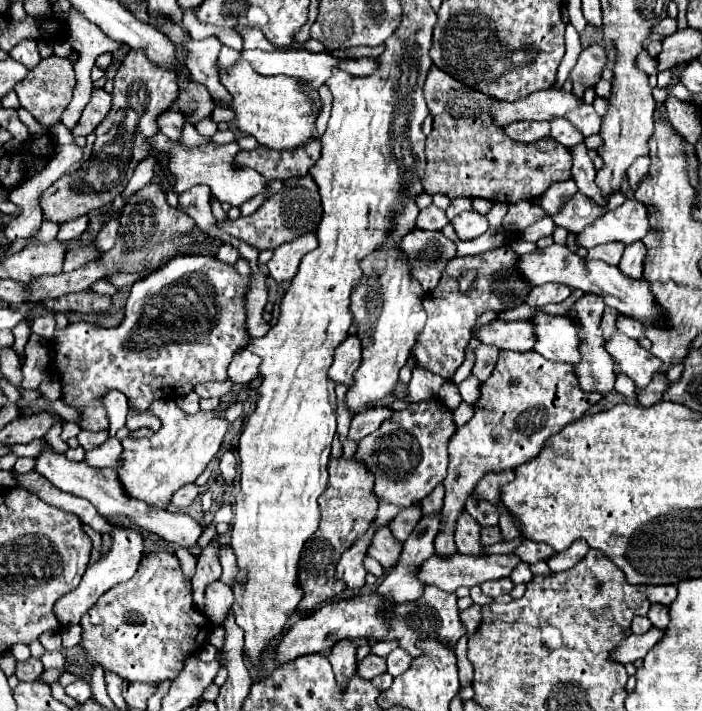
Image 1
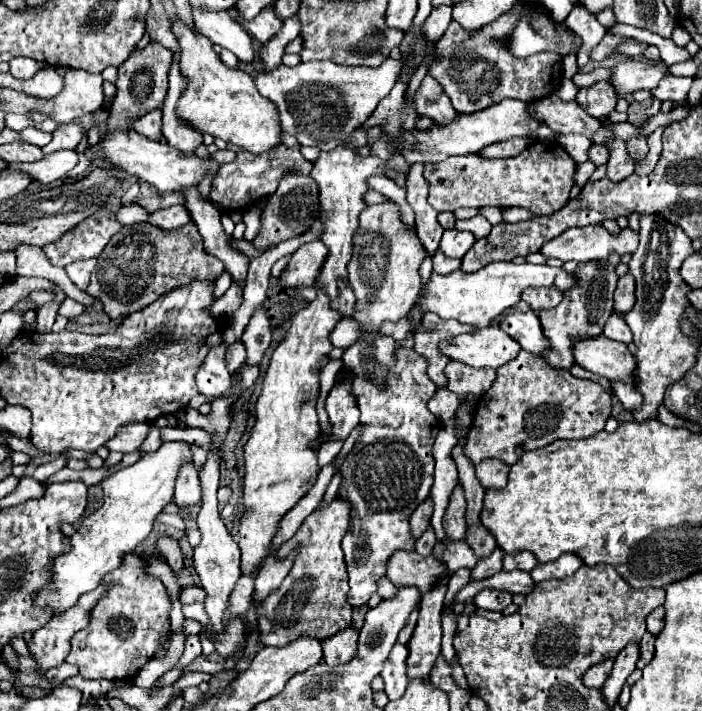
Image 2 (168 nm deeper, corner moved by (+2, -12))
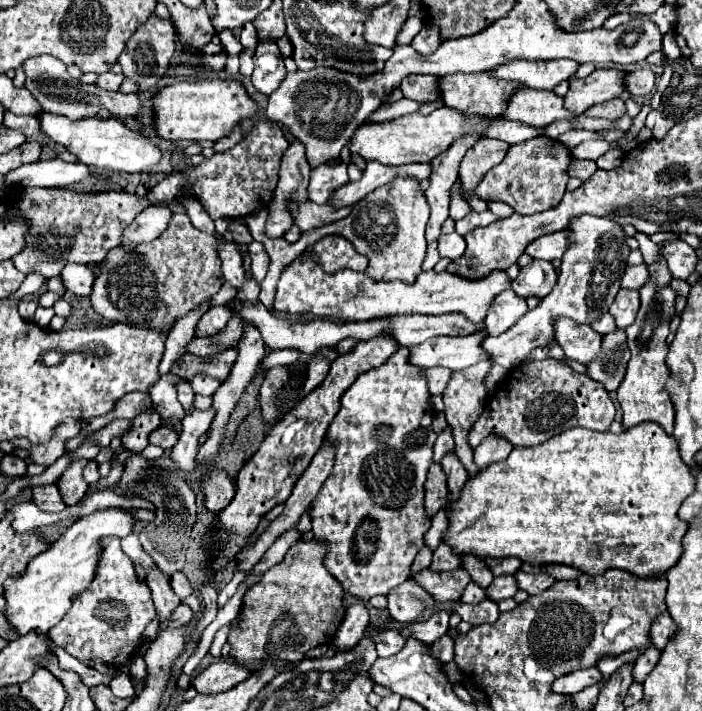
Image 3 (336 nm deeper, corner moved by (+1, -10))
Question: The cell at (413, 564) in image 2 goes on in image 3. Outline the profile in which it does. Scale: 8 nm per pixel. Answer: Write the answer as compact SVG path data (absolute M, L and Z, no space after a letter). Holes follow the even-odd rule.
M424 568L416 574L410 576L414 582L418 582L436 602L446 602L446 600L458 600L464 586L470 582L470 574L460 568L452 572L434 572L430 568Z

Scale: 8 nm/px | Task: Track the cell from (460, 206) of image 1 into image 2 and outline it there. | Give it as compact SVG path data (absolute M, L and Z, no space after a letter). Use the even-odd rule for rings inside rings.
M479 214L475 218L471 218L471 220L457 220L455 228L457 230L467 230L467 232L471 232L475 236L485 236L485 234L491 232L491 224Z

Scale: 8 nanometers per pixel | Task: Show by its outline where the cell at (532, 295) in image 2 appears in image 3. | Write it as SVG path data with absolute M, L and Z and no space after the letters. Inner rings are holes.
M534 260L532 264L520 270L518 278L512 282L512 290L522 298L528 298L528 296L544 298L546 294L552 292L552 288L556 286L556 280L558 280L558 274L550 262Z

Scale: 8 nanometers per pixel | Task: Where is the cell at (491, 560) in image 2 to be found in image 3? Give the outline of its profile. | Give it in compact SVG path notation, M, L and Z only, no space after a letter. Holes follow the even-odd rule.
M470 580L468 586L464 588L462 602L466 602L466 604L478 604L480 600L484 600L484 590L480 590L480 586L474 580Z

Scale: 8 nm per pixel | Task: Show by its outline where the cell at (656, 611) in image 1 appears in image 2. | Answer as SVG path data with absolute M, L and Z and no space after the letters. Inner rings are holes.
M647 632L647 634L643 636L639 648L641 648L641 656L639 656L639 660L637 660L637 668L643 668L643 666L645 666L647 662L651 662L651 658L653 658L653 652L655 652L655 636Z

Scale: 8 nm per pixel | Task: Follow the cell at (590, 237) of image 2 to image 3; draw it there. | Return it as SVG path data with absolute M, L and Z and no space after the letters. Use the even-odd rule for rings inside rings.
M560 230L556 234L536 238L536 242L532 242L532 246L528 246L526 254L530 254L532 258L542 258L542 260L562 258L570 246L570 234L572 234L570 230Z

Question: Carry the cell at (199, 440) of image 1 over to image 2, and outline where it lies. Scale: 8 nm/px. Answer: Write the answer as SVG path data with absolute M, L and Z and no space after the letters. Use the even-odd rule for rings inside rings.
M165 442L159 450L143 454L133 466L105 478L101 482L105 504L81 520L79 528L69 538L71 550L53 560L53 576L35 594L33 604L43 610L49 608L53 616L65 612L81 594L95 590L105 574L119 568L121 556L133 552L135 546L149 536L157 514L161 514L163 506L171 502L177 472L185 460L191 460L187 442Z

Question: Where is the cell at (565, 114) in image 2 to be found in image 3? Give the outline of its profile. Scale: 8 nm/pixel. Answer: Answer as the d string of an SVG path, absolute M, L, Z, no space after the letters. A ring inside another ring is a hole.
M522 90L512 96L508 104L508 112L504 112L508 120L524 122L536 128L544 128L556 120L572 120L574 112L564 108L564 98L546 90Z

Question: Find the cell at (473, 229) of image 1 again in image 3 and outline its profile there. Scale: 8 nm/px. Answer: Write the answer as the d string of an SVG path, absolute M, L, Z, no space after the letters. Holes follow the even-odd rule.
M456 232L442 234L438 240L438 252L442 258L456 260L456 258L460 258L460 254L464 254L464 250L466 250L466 240Z

